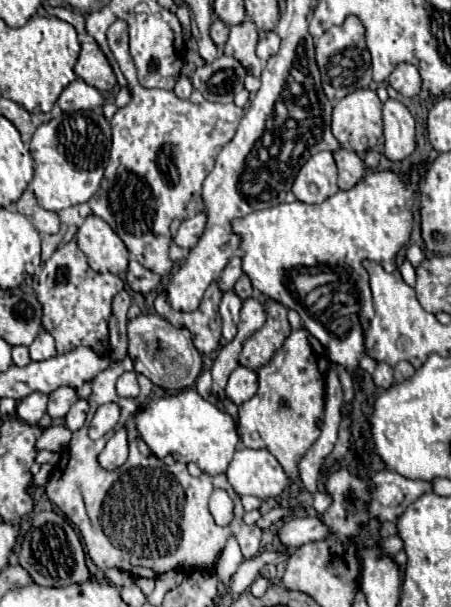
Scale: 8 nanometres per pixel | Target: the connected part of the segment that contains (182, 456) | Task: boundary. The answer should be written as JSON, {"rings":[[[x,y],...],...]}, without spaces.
{"rings":[[[193,387],[145,403],[135,413],[135,427],[153,455],[161,459],[165,455],[173,455],[175,461],[183,463],[193,461],[201,467],[201,471],[209,475],[227,471],[227,465],[233,459],[235,445],[239,439],[233,419],[221,409],[217,409],[213,403],[203,399]]]}

